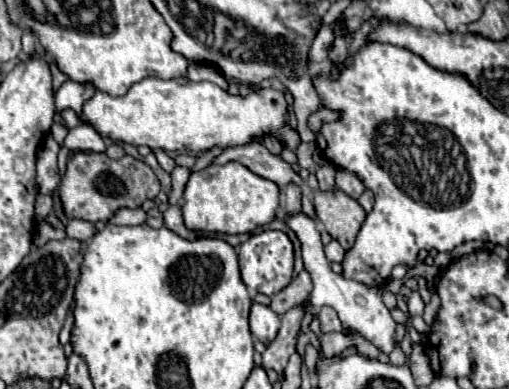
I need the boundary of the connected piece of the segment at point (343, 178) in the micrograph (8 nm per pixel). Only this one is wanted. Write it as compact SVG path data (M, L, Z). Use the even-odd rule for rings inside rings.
M337 170L337 176L335 176L335 188L339 188L339 190L343 190L347 196L351 196L351 198L359 198L361 194L363 194L363 190L365 190L365 186L359 182L359 178L355 176L355 174L351 174L349 170Z

